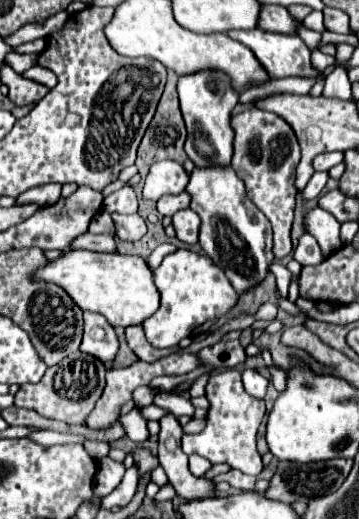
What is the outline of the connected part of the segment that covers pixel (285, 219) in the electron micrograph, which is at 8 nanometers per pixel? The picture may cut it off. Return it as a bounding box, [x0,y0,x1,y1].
[232,108,300,260]

